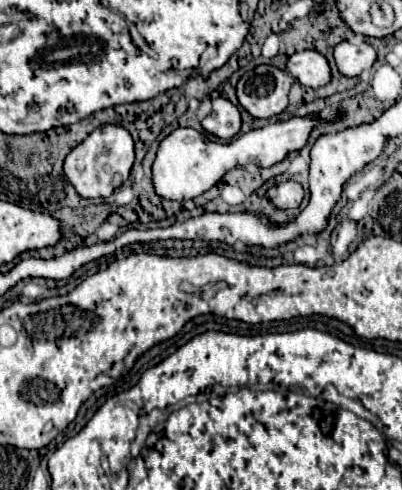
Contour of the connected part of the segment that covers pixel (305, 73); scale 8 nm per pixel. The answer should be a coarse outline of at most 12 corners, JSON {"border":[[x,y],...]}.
{"border":[[318,51],[288,57],[286,71],[304,87],[330,81],[330,67]]}

